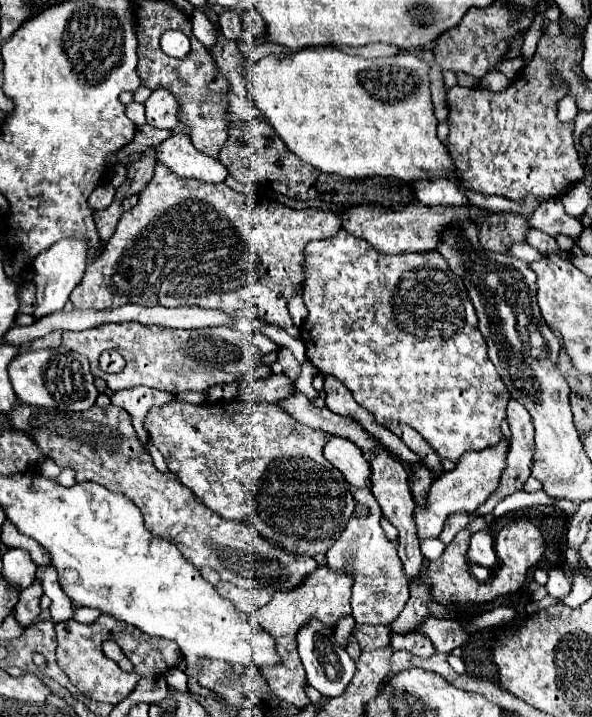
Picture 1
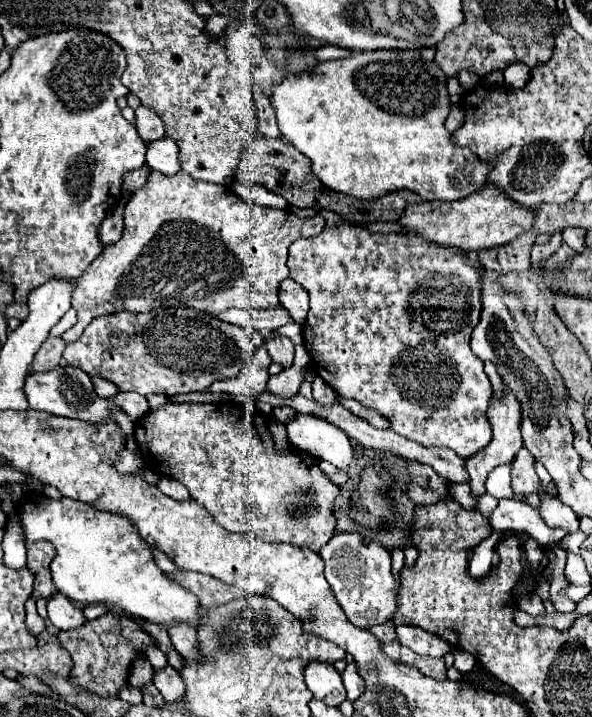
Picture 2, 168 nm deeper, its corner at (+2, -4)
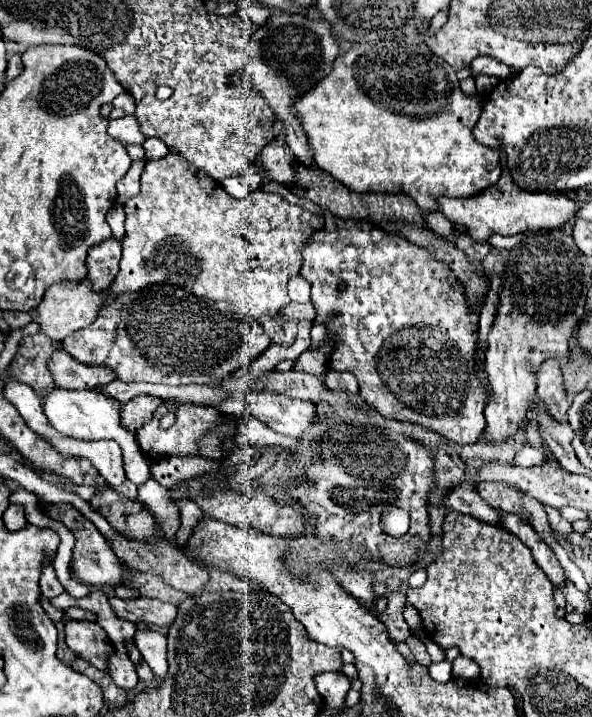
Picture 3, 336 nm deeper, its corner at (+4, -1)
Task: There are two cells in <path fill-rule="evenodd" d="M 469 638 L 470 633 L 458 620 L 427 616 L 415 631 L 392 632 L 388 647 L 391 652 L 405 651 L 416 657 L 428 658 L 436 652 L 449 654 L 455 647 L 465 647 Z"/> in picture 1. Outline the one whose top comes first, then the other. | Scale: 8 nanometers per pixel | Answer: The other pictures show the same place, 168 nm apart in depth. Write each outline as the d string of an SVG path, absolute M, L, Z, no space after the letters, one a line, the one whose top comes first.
M431 616L425 617L420 625L415 627L415 631L429 637L436 652L441 654L449 654L455 647L465 647L470 638L470 633L458 620L436 619Z
M416 631L392 632L388 647L390 647L391 652L405 651L421 658L432 657L436 653L436 649L429 637Z

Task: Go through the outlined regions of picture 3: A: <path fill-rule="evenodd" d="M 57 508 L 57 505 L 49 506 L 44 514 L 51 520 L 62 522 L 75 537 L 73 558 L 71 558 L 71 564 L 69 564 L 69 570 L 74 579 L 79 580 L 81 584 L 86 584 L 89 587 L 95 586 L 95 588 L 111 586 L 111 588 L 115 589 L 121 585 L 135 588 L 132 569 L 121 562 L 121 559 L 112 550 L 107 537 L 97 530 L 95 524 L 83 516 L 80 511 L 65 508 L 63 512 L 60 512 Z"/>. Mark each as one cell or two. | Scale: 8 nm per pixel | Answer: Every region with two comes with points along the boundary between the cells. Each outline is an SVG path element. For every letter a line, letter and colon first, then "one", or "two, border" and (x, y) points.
A: one

